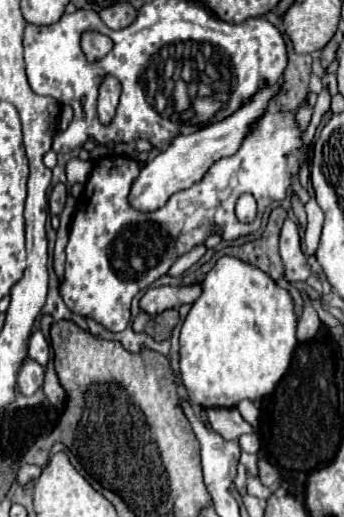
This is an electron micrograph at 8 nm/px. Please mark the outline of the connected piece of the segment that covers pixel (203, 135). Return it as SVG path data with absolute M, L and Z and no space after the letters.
M263 86L249 104L241 106L233 116L225 118L223 122L217 122L217 124L211 124L203 130L197 130L189 136L177 136L173 140L173 144L169 146L169 150L161 152L155 160L147 162L139 176L135 178L133 186L131 186L131 192L129 192L129 204L135 208L135 210L141 210L141 212L153 212L157 208L161 208L171 194L179 192L179 190L185 190L189 186L193 186L195 182L199 182L205 172L209 170L209 166L213 162L217 162L217 158L223 158L223 156L233 156L237 152L237 146L241 146L241 140L245 138L245 134L249 132L249 126L261 118L261 114L265 112L265 108L269 106L269 100L275 96L275 90L271 90L271 86Z

